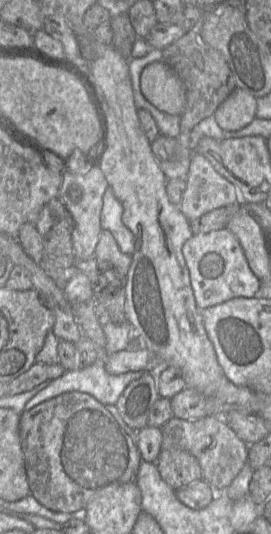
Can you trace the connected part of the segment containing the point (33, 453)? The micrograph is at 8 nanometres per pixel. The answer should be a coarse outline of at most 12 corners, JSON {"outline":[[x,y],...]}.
{"outline":[[85,392],[24,410],[30,494],[74,513],[135,481],[138,447]]}

